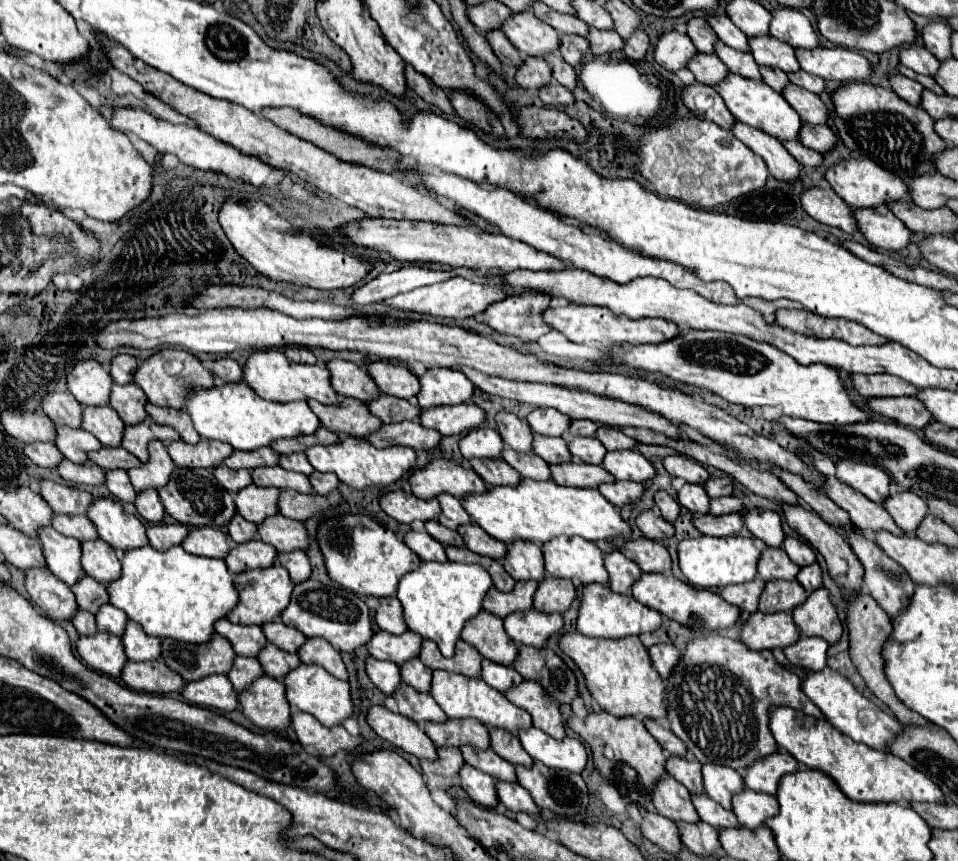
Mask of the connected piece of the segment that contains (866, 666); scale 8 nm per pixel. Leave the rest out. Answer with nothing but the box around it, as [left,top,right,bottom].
[847,592,927,724]

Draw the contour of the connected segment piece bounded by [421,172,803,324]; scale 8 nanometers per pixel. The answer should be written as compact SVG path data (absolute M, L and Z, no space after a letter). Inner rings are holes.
M421 172L421 180L423 180L423 186L427 188L427 192L433 192L439 198L451 200L457 206L461 206L461 208L465 208L465 210L469 210L469 212L485 218L487 222L495 224L509 238L521 240L521 242L533 246L539 252L547 252L547 254L563 260L565 264L569 264L573 268L587 270L587 272L591 272L595 276L603 276L607 280L615 280L617 284L627 284L627 282L631 282L635 278L657 276L657 278L667 280L675 288L695 290L697 294L705 296L707 300L713 300L713 302L719 302L719 304L741 304L743 302L749 308L759 310L763 314L765 322L769 320L769 324L775 322L775 312L779 308L803 308L799 302L791 302L791 300L775 300L775 302L767 302L767 300L759 300L759 298L743 298L741 300L741 298L735 296L735 290L729 284L723 284L723 282L703 282L703 280L699 280L695 276L695 272L687 272L687 268L679 268L679 264L671 264L667 260L655 260L651 256L639 256L637 252L627 252L619 244L609 242L609 240L603 240L597 234L585 234L579 226L561 220L553 212L543 210L543 208L539 208L539 206L523 200L521 196L515 196L513 192L507 192L505 188L499 188L499 190L491 190L489 192L489 190L483 190L483 188L475 186L469 180L463 180L459 176L447 174L447 172L443 172L439 176Z

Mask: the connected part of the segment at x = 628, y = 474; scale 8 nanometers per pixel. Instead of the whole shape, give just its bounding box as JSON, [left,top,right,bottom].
[603,450,655,482]

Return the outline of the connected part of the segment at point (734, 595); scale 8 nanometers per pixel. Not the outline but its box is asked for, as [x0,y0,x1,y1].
[719,576,765,612]

